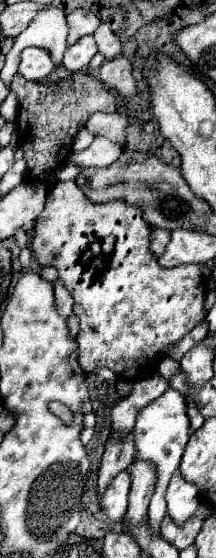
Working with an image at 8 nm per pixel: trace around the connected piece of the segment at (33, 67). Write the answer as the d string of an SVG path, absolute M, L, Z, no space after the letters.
M27 47L21 53L21 63L19 63L19 75L31 81L41 81L45 79L51 71L55 69L55 63L51 63L51 57L37 47Z

